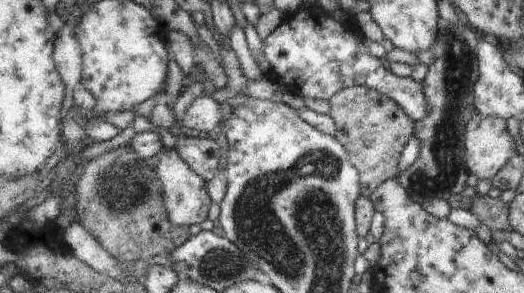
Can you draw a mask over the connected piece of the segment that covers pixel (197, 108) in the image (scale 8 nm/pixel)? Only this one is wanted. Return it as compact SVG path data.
M209 95L196 98L182 115L179 124L203 133L216 132L221 123L221 105Z

